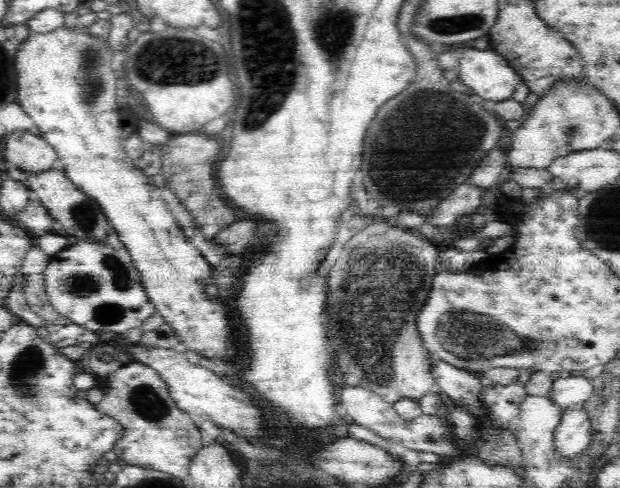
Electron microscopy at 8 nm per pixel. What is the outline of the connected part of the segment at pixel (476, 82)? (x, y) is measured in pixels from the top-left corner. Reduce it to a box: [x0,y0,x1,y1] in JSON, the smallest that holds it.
[457,49,522,102]

